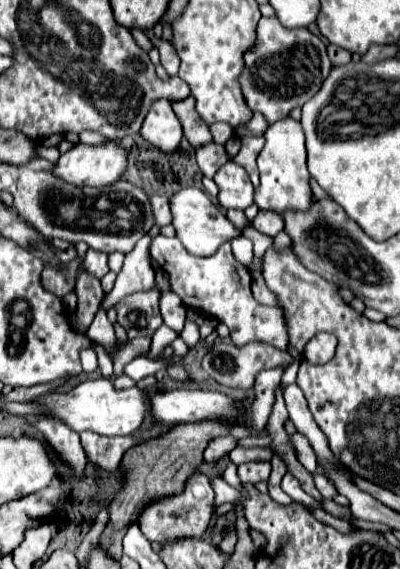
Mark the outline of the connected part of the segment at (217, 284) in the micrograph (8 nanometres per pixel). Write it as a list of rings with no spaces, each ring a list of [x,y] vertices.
[[[157,235],[149,249],[151,257],[161,265],[161,269],[169,275],[171,289],[181,297],[187,307],[199,307],[211,313],[217,321],[225,323],[231,331],[231,339],[235,345],[243,345],[249,341],[265,341],[273,347],[287,349],[287,331],[283,327],[283,319],[279,319],[279,309],[261,305],[251,295],[251,275],[247,267],[235,261],[231,253],[231,245],[225,243],[211,257],[195,257],[191,255],[177,237]]]

